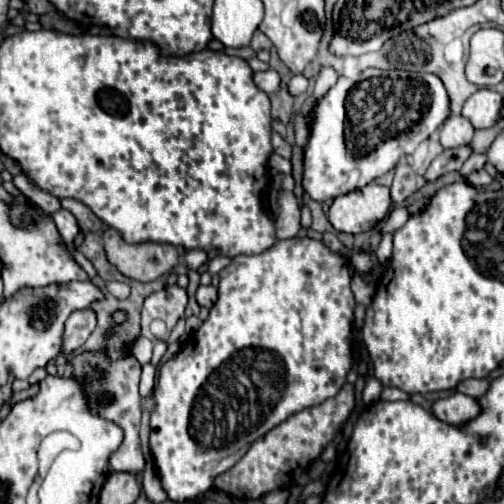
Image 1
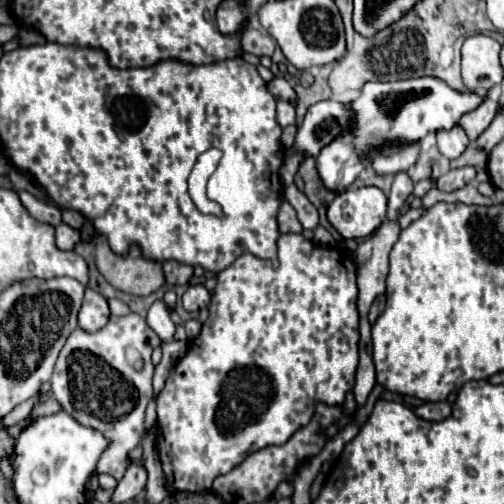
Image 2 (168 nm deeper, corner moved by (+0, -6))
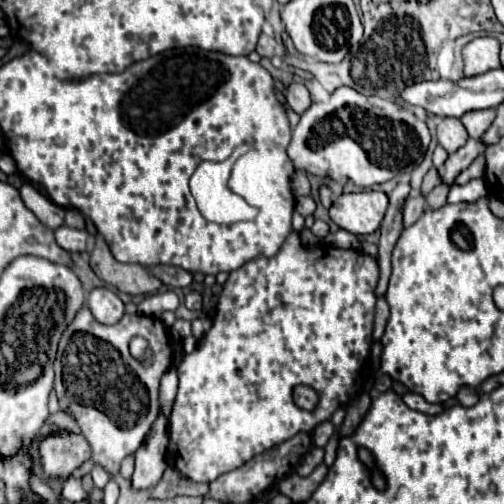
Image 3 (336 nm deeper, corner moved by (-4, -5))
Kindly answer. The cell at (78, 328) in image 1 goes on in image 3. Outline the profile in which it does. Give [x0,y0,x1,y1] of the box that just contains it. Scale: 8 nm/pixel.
[87,288,125,324]

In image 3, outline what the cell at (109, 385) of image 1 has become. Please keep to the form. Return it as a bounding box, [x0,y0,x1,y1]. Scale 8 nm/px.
[55,304,173,474]

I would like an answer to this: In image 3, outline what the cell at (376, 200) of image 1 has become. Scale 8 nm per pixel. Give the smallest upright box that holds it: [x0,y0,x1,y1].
[329,192,387,236]

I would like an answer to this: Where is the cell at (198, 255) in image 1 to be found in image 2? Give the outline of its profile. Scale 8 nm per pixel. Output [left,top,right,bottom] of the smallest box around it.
[163,259,193,285]

